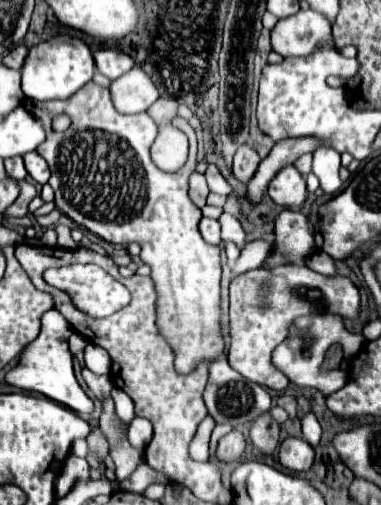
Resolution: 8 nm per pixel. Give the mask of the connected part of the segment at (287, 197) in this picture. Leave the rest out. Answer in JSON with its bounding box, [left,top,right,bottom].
[268,164,308,206]

